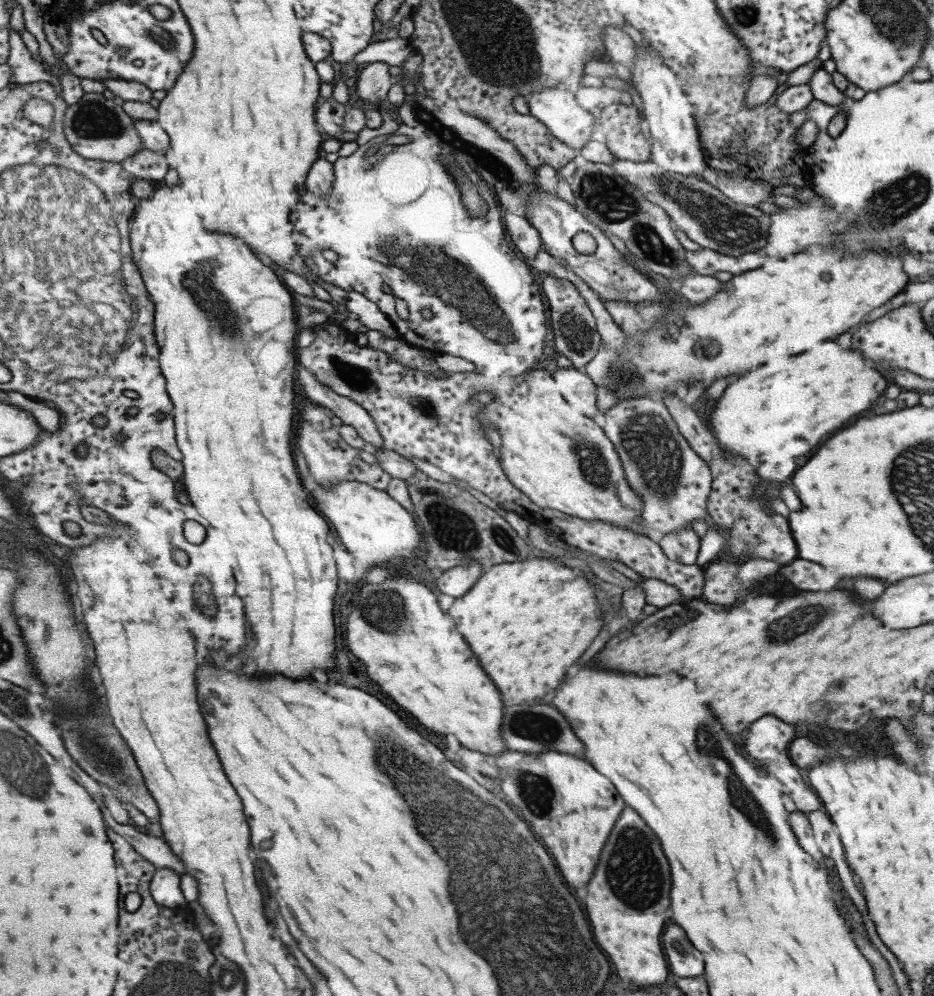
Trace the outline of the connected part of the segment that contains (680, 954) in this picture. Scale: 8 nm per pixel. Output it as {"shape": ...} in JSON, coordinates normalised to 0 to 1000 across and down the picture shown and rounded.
{"shape":[[[714,930],[708,938],[708,954],[712,956],[712,964],[716,968],[718,978],[727,982],[740,982],[753,976],[751,956],[746,956],[729,932]]]}

